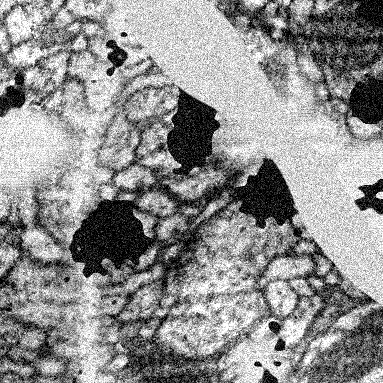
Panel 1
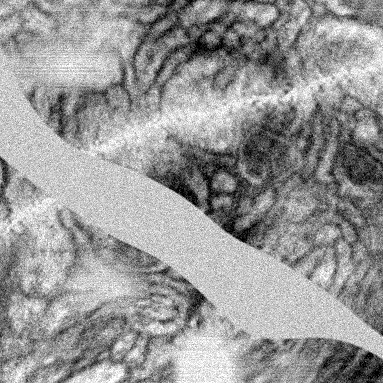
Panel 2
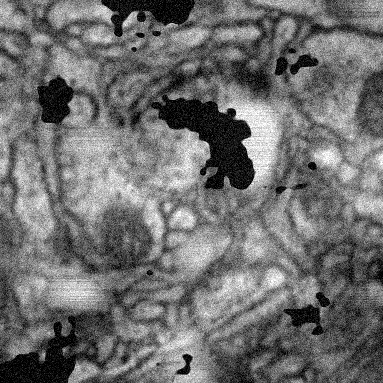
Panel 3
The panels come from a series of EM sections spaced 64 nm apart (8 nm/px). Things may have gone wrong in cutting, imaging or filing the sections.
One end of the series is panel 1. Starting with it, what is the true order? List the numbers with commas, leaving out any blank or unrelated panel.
1, 2, 3

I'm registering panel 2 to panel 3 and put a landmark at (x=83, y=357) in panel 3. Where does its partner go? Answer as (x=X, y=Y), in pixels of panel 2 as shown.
(x=94, y=365)

